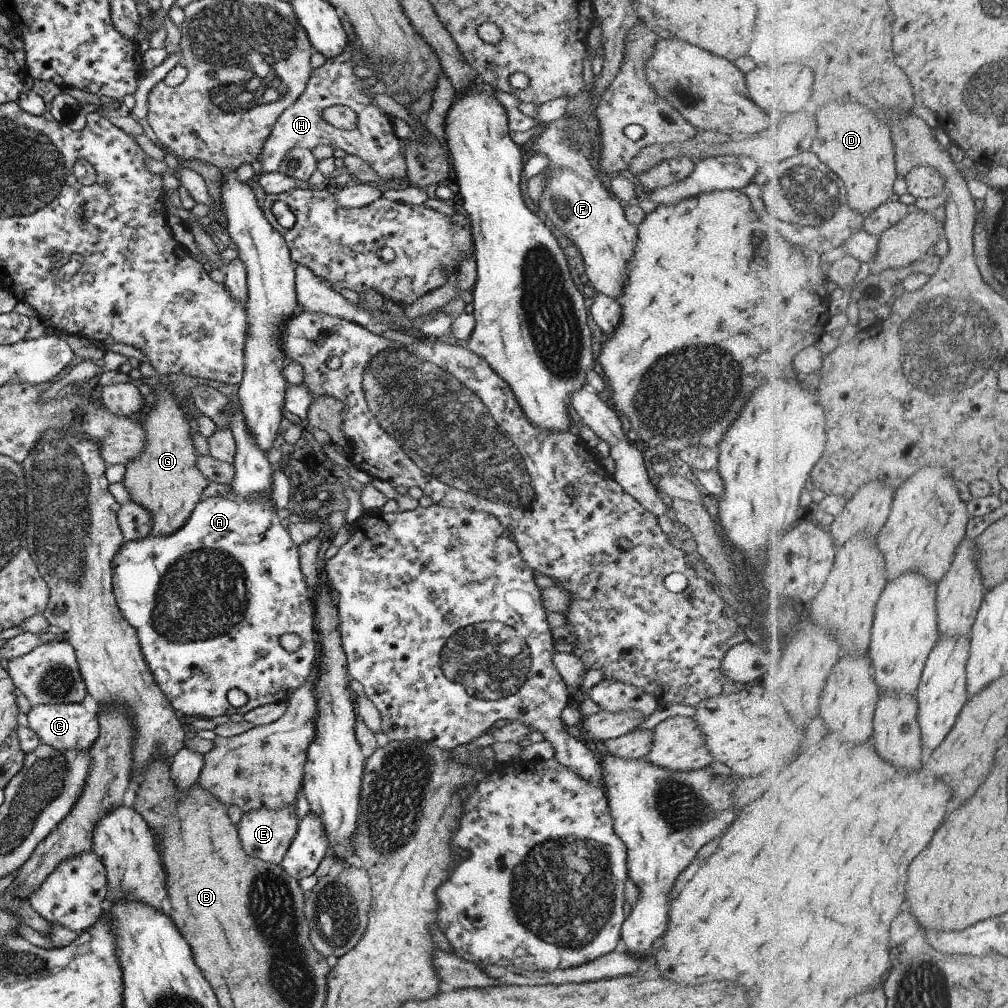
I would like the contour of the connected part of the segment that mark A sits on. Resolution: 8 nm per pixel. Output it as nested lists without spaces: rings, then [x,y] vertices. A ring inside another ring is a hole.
[[[237,396],[232,397],[233,401],[233,412],[232,415],[228,418],[228,429],[231,431],[235,446],[236,446],[236,453],[232,462],[232,465],[234,466],[234,479],[229,484],[230,490],[221,496],[216,497],[207,497],[207,498],[201,498],[201,500],[194,506],[194,509],[191,511],[191,514],[189,515],[189,518],[186,520],[186,523],[179,528],[179,530],[176,530],[173,534],[170,534],[169,536],[151,536],[147,535],[145,538],[136,540],[136,541],[123,541],[118,548],[118,551],[113,555],[112,560],[112,587],[113,587],[113,596],[115,599],[115,602],[117,603],[117,606],[119,607],[121,616],[135,629],[138,643],[142,652],[142,655],[144,656],[144,661],[146,662],[146,665],[149,667],[149,670],[151,671],[154,683],[157,684],[157,686],[161,689],[161,692],[163,693],[163,696],[171,703],[171,706],[174,708],[174,710],[179,710],[181,714],[185,714],[185,716],[199,716],[199,718],[213,718],[214,716],[231,716],[231,714],[245,714],[245,712],[249,712],[249,710],[253,710],[253,708],[257,708],[257,706],[261,706],[263,704],[269,704],[270,702],[285,702],[289,695],[294,691],[297,690],[299,687],[301,687],[304,682],[306,681],[306,678],[309,676],[309,673],[311,672],[312,665],[314,664],[315,660],[315,638],[313,636],[313,628],[312,628],[312,618],[313,618],[313,606],[312,606],[312,600],[311,596],[308,592],[308,588],[304,579],[304,576],[301,574],[300,571],[300,564],[299,559],[300,556],[298,555],[298,548],[295,544],[289,539],[289,535],[287,534],[287,529],[283,528],[281,524],[279,523],[280,520],[278,520],[277,516],[275,515],[275,510],[277,509],[274,506],[274,502],[272,501],[272,498],[269,497],[269,494],[271,493],[272,483],[271,483],[271,464],[267,461],[266,454],[264,453],[264,450],[261,450],[261,447],[257,444],[256,438],[251,434],[251,431],[247,428],[246,422],[244,421],[244,414],[242,413],[242,410],[240,408],[240,404],[238,402]],[[281,634],[297,634],[299,638],[301,639],[301,644],[299,648],[295,652],[287,652],[285,651],[280,645],[279,645],[279,636]],[[231,688],[237,688],[237,690],[241,690],[243,694],[247,697],[247,701],[245,705],[239,708],[231,707],[229,703],[227,703],[227,699],[225,695]]]

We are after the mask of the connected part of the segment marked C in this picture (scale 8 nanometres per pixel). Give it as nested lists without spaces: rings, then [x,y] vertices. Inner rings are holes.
[[[82,703],[35,705],[26,714],[27,726],[38,736],[40,744],[63,751],[85,751],[97,738],[99,725],[95,712]]]

